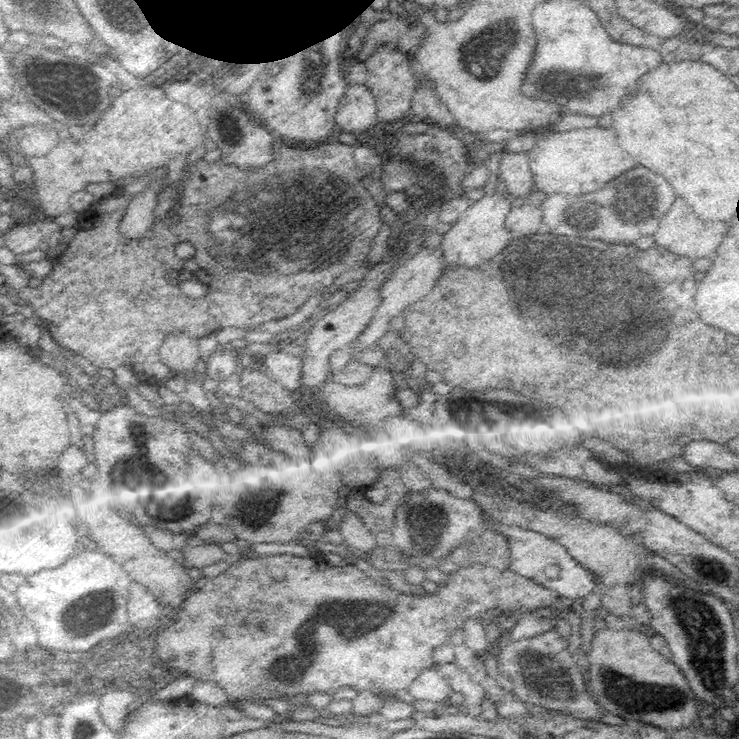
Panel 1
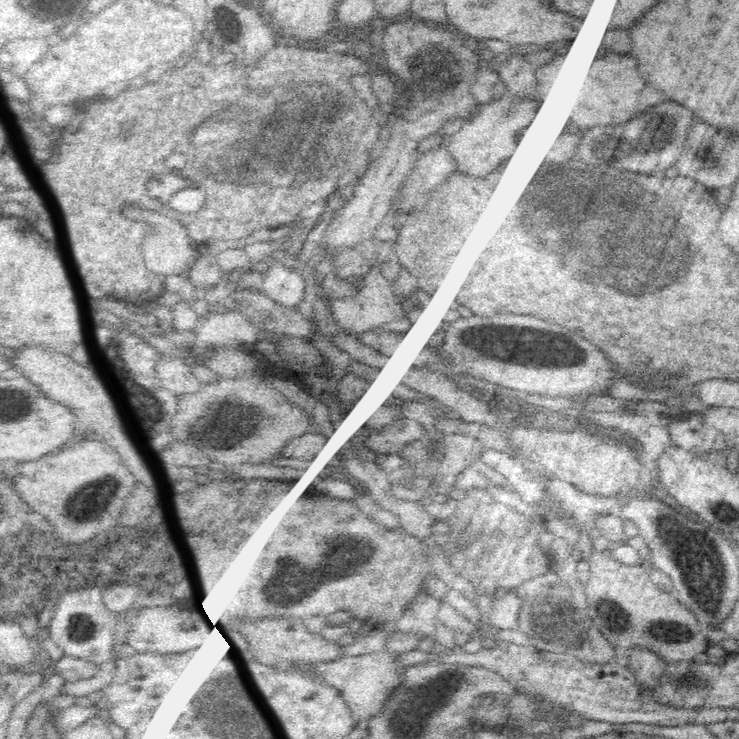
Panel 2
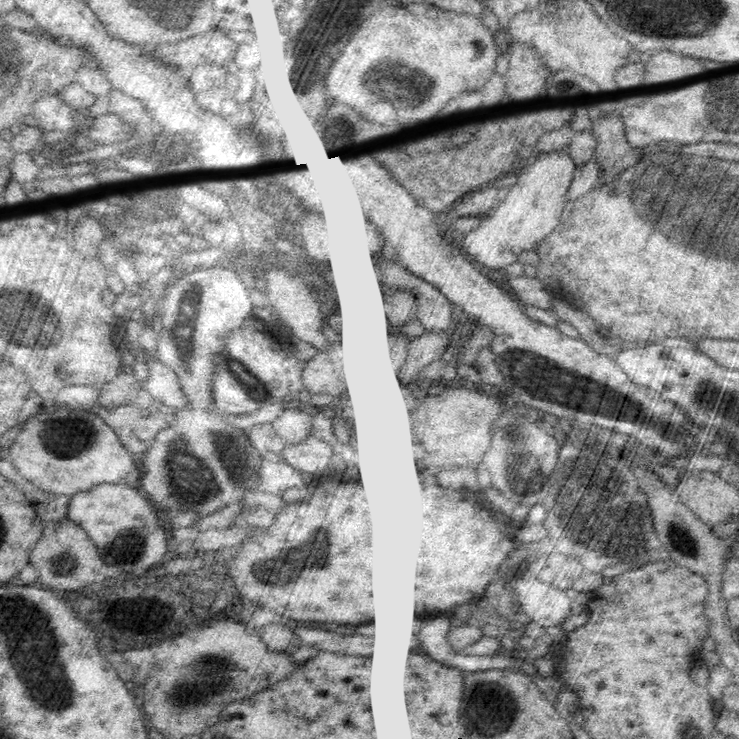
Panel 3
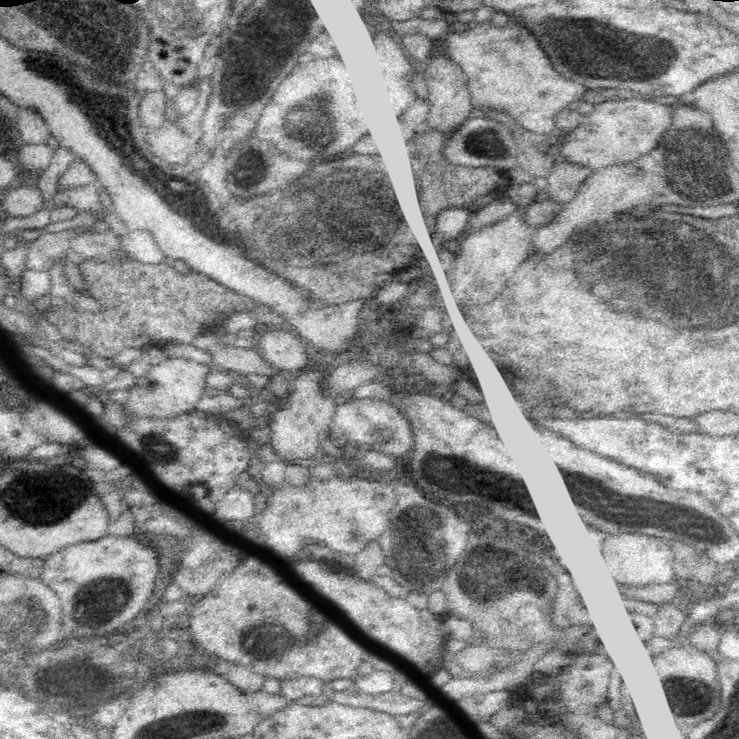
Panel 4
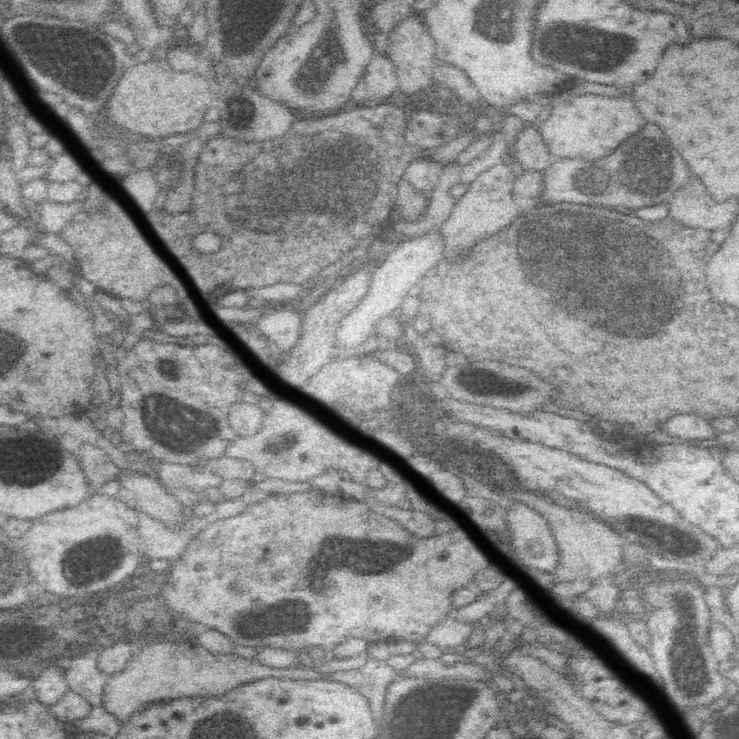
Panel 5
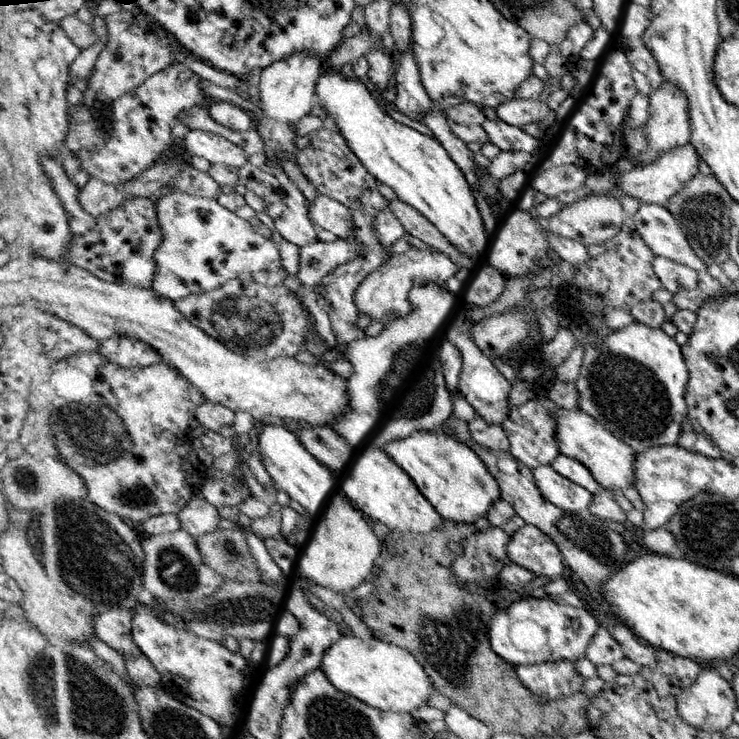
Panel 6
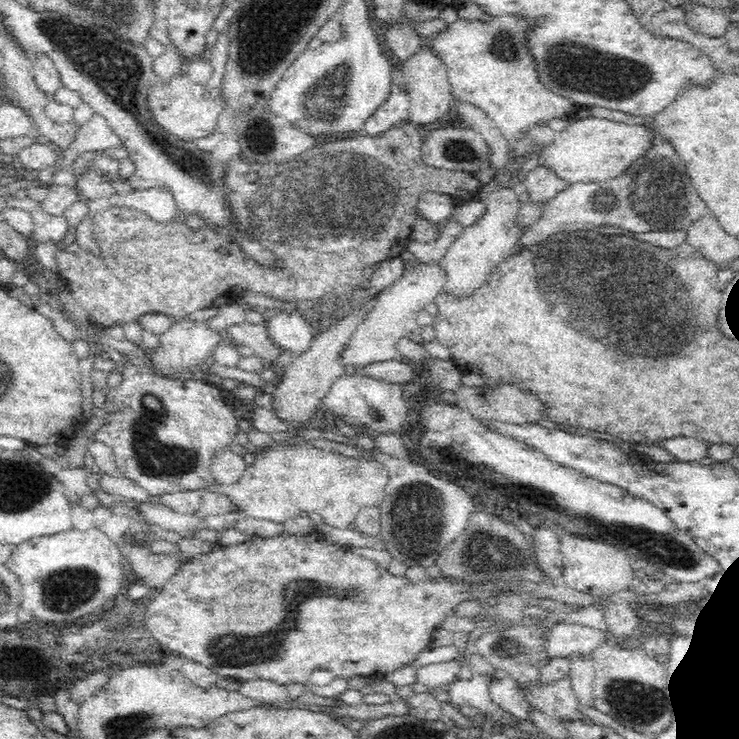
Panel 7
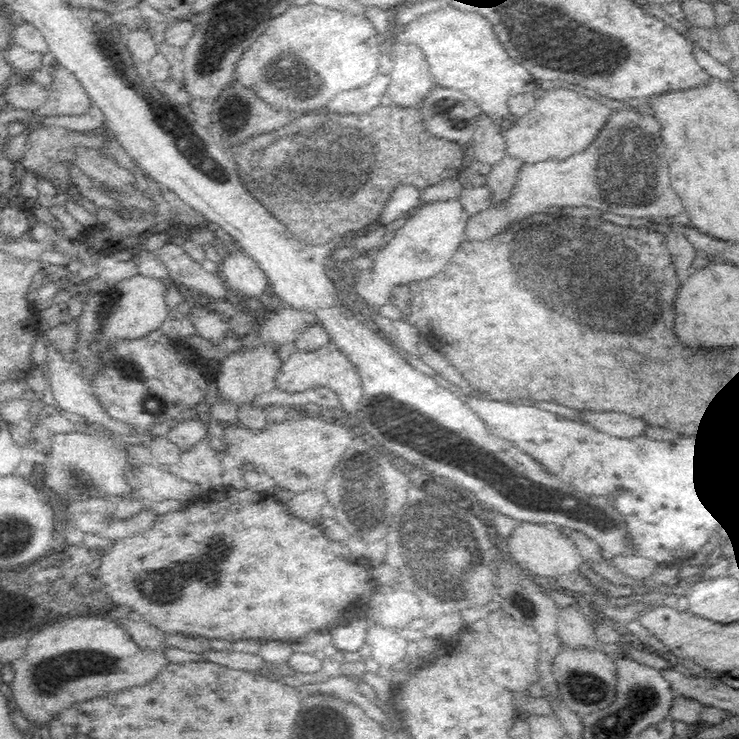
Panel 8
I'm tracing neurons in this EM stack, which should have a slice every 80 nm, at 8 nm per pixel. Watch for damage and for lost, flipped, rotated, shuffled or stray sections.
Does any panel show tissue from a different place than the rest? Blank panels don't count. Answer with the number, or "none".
6

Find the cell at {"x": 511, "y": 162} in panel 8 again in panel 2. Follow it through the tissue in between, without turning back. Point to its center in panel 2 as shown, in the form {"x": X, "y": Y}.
{"x": 517, "y": 73}

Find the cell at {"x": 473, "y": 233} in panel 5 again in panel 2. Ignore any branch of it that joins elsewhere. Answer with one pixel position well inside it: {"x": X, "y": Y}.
{"x": 491, "y": 135}

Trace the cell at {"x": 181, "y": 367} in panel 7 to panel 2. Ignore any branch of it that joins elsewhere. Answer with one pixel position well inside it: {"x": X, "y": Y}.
{"x": 167, "y": 248}

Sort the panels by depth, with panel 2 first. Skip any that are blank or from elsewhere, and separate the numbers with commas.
2, 1, 5, 7, 4, 8, 3

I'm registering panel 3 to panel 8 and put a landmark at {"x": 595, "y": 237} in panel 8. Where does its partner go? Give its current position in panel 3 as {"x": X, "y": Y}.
{"x": 707, "y": 168}

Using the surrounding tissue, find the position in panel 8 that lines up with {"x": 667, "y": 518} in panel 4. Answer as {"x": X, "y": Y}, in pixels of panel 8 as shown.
{"x": 575, "y": 510}

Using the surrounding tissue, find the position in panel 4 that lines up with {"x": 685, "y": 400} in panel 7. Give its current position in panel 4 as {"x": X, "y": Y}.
{"x": 734, "y": 372}

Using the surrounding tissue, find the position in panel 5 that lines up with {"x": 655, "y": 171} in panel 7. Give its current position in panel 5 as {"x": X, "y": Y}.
{"x": 640, "y": 147}

